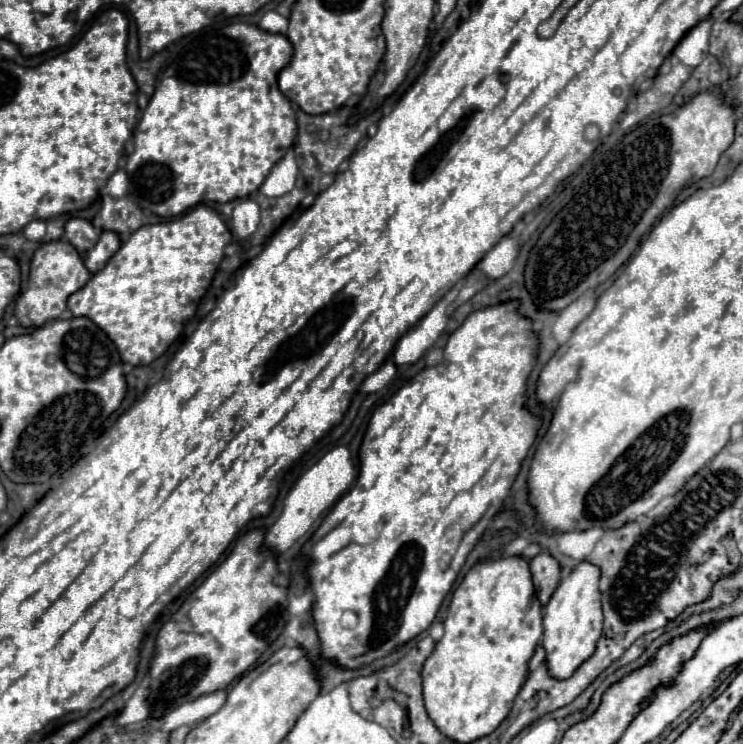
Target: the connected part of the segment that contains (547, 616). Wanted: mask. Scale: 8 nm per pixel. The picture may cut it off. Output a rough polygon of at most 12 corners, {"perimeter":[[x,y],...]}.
{"perimeter":[[598,568],[562,580],[542,620],[548,674],[570,678],[602,634]]}

